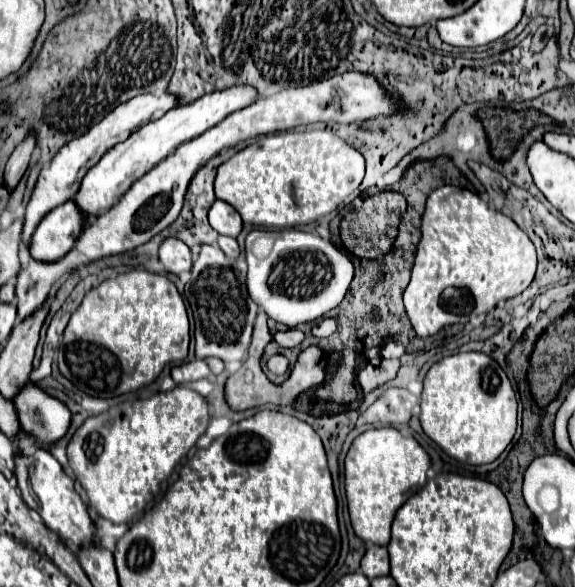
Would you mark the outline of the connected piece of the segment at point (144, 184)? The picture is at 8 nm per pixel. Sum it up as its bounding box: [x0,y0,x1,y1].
[16,71,408,321]

